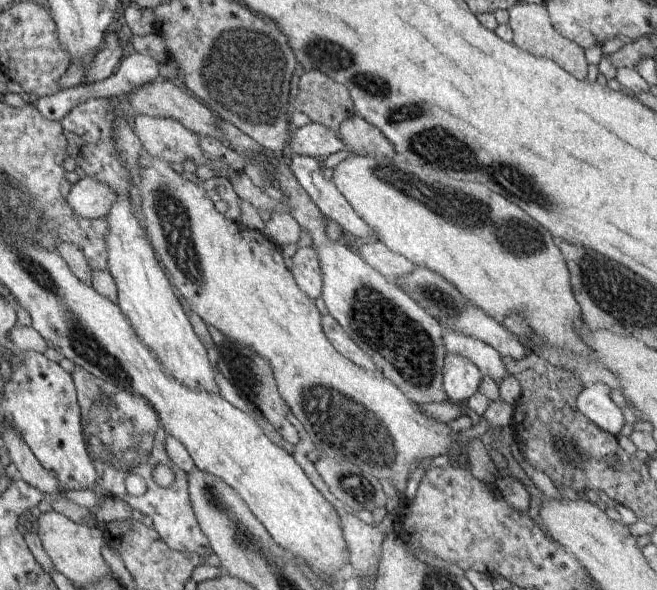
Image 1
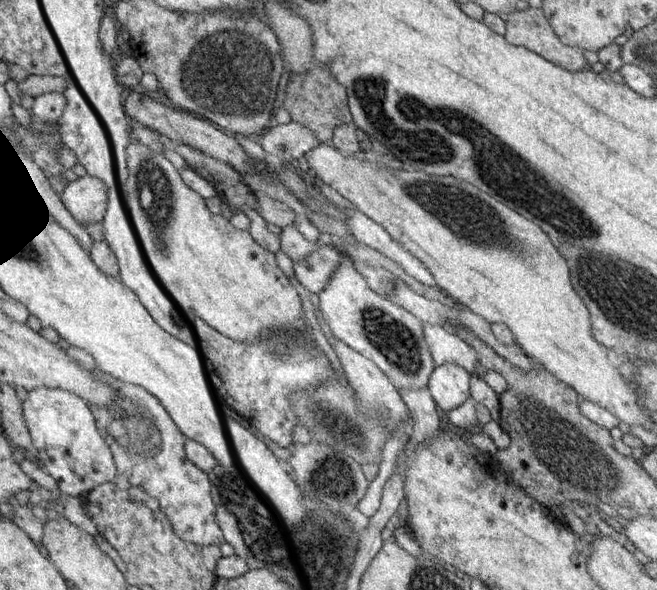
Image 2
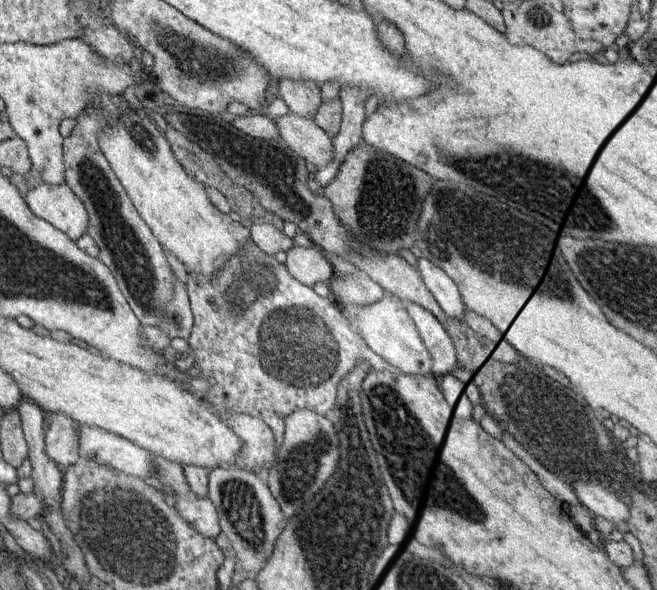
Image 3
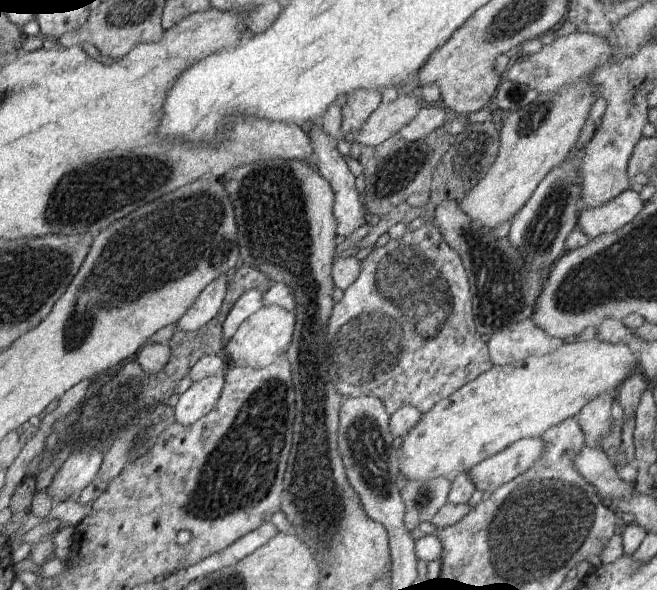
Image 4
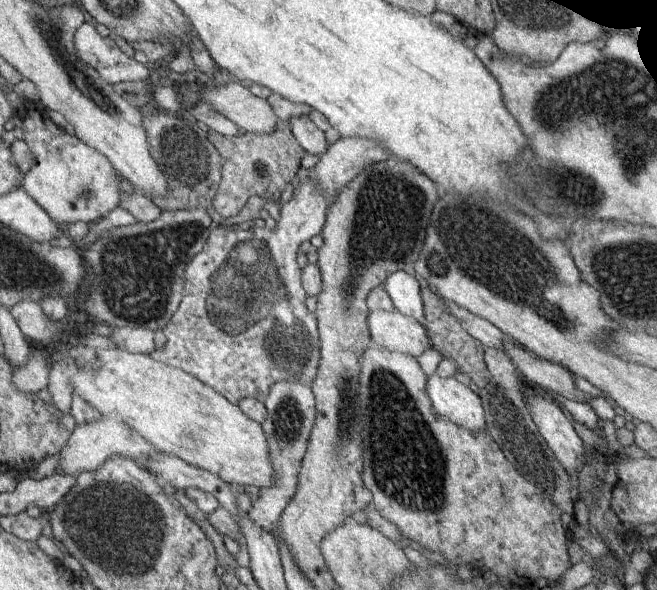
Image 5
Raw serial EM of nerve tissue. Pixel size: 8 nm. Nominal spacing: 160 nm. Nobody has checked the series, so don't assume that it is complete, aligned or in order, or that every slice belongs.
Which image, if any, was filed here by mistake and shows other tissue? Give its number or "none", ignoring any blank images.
none

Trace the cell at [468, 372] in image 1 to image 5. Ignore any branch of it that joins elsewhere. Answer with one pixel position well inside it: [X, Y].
[451, 399]

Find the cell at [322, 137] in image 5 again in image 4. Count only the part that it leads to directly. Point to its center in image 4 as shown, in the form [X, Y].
[363, 120]

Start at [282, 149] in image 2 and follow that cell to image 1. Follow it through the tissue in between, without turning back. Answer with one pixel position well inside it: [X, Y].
[316, 141]

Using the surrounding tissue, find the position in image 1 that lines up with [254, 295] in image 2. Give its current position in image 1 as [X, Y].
[262, 292]

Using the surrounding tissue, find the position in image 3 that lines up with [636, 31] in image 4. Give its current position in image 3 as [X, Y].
[21, 32]

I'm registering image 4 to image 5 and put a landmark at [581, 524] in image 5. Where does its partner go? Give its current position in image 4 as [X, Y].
[75, 524]

